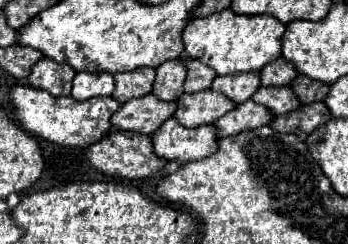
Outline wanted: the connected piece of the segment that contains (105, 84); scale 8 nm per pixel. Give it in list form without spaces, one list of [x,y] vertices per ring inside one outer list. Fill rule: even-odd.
[[[77,72],[73,78],[71,96],[79,102],[95,98],[95,96],[111,96],[115,88],[111,74],[89,74],[89,72]]]

